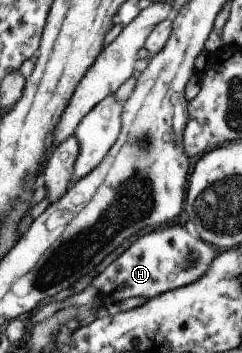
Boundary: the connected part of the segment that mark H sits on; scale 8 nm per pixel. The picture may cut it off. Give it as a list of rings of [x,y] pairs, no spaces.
[[[183,225],[162,226],[134,240],[90,285],[97,287],[101,294],[109,296],[111,302],[127,298],[150,301],[200,279],[219,254],[220,250],[199,237],[191,236]]]

